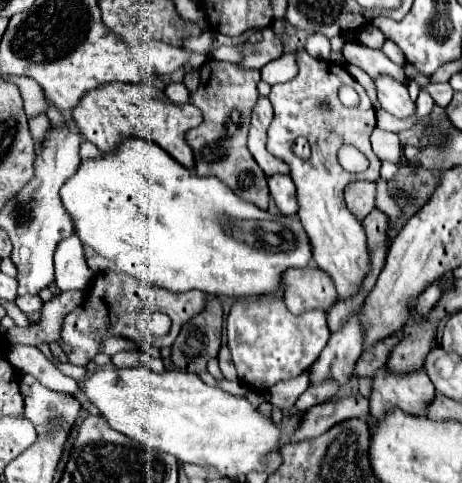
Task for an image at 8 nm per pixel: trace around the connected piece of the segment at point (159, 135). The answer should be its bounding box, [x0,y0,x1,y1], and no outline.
[71,82,201,168]

